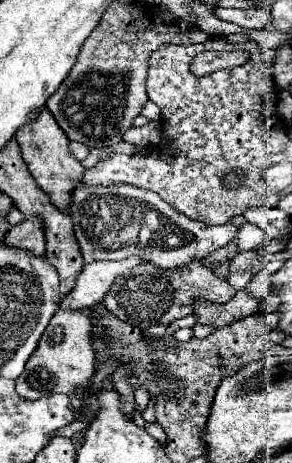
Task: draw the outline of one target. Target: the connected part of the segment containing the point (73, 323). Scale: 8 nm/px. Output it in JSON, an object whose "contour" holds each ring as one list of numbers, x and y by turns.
{"contour":[[58,309,50,319,46,331,42,333,38,347,26,361,24,373,18,377,16,391,24,399,38,399,52,393,64,393,72,397,72,407,78,409,78,397,74,395,74,387,86,387,94,375,96,355,92,349,92,319,84,311,64,311]]}

